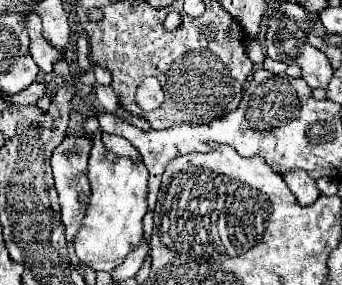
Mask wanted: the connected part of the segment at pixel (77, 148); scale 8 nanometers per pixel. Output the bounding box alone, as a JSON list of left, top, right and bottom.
[52,136,92,242]

